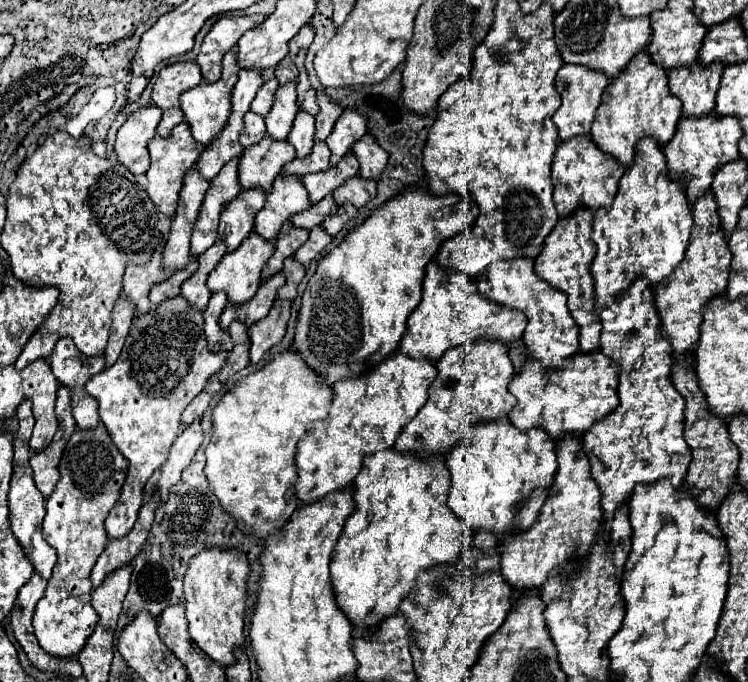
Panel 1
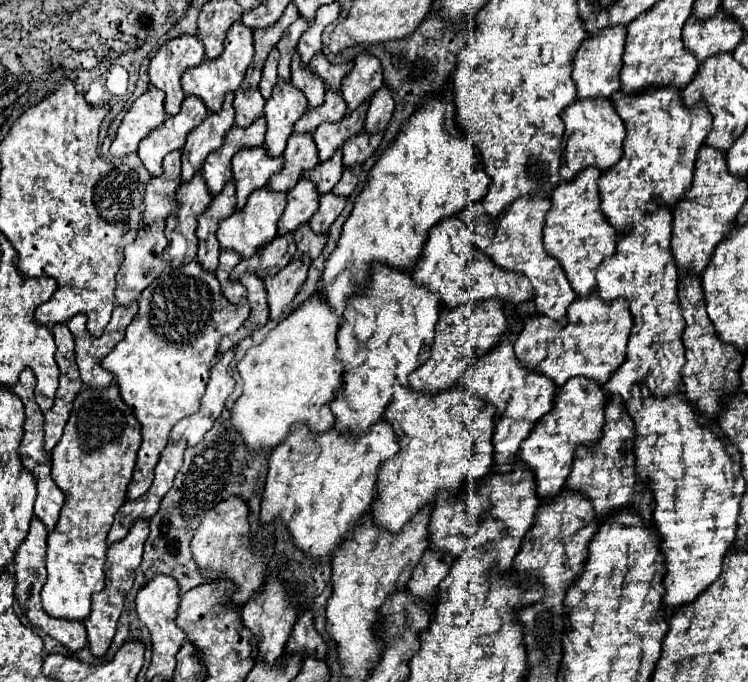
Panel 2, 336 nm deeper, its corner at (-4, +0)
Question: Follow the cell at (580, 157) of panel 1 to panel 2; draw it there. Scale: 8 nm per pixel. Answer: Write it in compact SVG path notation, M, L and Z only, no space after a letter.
M587 98L575 100L561 112L565 122L565 150L561 158L561 178L571 180L579 170L585 166L595 166L601 172L615 166L623 154L623 138L625 138L625 124L613 108L609 98Z

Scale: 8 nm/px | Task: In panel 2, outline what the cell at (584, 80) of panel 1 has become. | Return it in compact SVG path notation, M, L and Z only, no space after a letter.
M625 26L603 28L603 32L595 32L583 40L573 60L573 80L577 84L577 98L609 98L615 90L619 90L619 72L621 72L621 56L625 46L627 30Z

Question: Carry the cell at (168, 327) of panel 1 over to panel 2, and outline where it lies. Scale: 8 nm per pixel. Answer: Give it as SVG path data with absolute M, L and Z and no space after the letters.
M197 260L177 270L167 268L141 292L139 312L127 326L125 338L103 358L103 368L115 374L121 398L133 408L135 418L141 422L143 442L137 452L133 480L127 488L129 500L149 490L153 468L169 442L171 428L187 414L199 410L219 340L227 332L235 332L247 316L247 298L239 304L231 304L223 296L215 272L203 270Z

